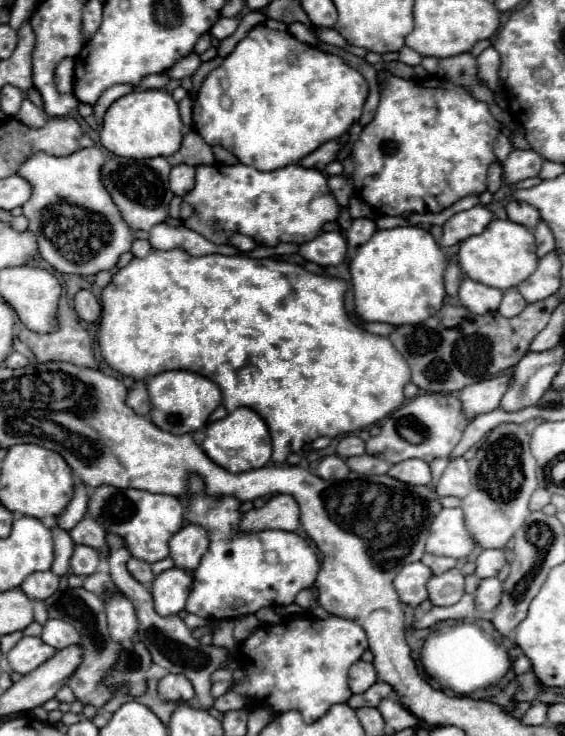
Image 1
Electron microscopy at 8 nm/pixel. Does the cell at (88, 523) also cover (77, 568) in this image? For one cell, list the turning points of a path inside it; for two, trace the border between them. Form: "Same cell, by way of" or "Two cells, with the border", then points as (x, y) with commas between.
Two cells, with the border (75, 545), (84, 544), (85, 546), (95, 548), (95, 550), (98, 550), (104, 557)

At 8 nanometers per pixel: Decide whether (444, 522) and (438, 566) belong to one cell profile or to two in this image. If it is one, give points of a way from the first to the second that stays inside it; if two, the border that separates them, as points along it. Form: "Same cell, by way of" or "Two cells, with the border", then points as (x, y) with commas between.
Two cells, with the border (426, 553), (436, 554), (437, 556), (448, 556), (451, 558), (456, 558), (460, 563)

